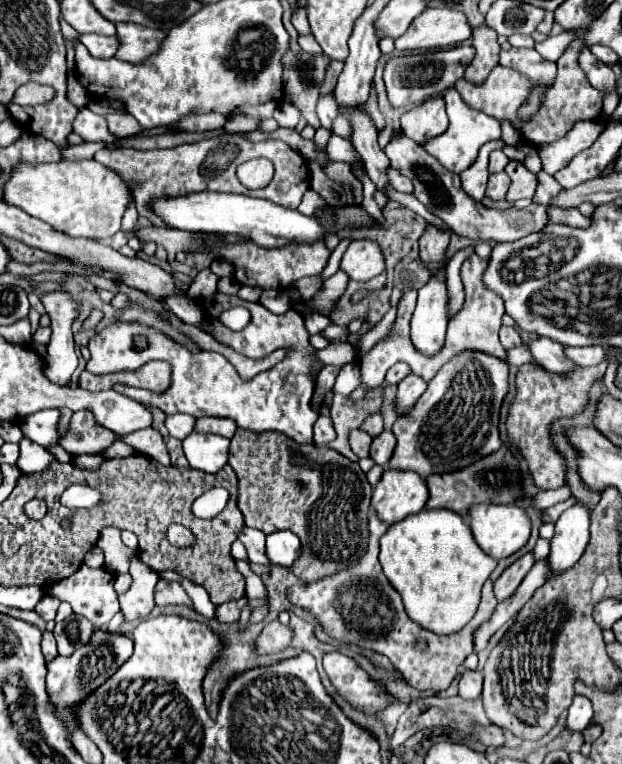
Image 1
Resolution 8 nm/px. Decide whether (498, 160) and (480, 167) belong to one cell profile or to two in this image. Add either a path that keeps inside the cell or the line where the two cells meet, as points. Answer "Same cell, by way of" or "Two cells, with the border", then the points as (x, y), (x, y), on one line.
Two cells, with the border (489, 175), (489, 155), (495, 150), (503, 150)

